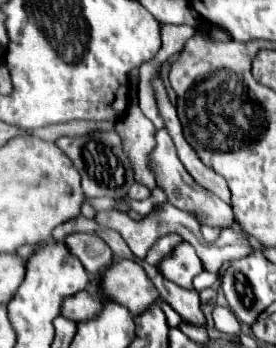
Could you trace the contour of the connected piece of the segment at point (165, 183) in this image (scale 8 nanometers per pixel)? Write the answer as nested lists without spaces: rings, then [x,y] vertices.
[[[162,128],[162,130],[156,132],[156,146],[154,146],[154,150],[148,154],[148,166],[150,166],[150,170],[152,170],[154,178],[156,178],[156,184],[164,190],[166,200],[168,200],[170,204],[174,204],[174,206],[180,208],[180,210],[192,210],[192,212],[196,212],[200,224],[218,226],[218,228],[228,228],[228,226],[234,224],[232,208],[230,208],[224,200],[216,198],[212,192],[200,190],[200,186],[196,186],[196,182],[192,182],[192,176],[184,170],[182,162],[180,162],[178,156],[176,156],[174,142],[172,142],[172,138],[170,138],[170,134],[168,134],[166,128]]]

